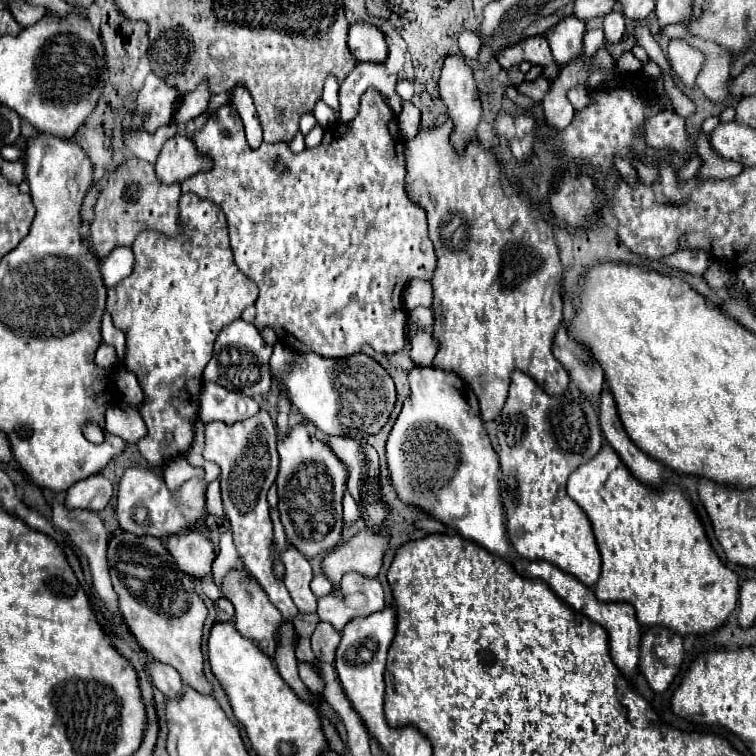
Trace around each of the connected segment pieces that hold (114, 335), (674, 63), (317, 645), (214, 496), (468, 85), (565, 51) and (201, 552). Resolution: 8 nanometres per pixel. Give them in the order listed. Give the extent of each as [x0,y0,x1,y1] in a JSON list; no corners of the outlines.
[[103,313,127,363],[669,39,705,81],[311,623,339,663],[207,480,224,517],[439,55,481,151],[545,17,585,65],[167,529,217,579]]

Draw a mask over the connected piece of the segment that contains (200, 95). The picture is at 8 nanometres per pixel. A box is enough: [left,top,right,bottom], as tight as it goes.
[175,81,211,123]

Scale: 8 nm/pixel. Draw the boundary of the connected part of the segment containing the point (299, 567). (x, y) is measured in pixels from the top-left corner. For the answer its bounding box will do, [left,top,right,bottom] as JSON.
[281,551,317,613]

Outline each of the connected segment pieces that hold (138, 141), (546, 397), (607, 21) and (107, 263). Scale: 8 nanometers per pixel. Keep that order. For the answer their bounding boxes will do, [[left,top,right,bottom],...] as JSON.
[[123,123,175,163],[495,369,603,587],[603,11,625,45],[101,247,133,285]]

